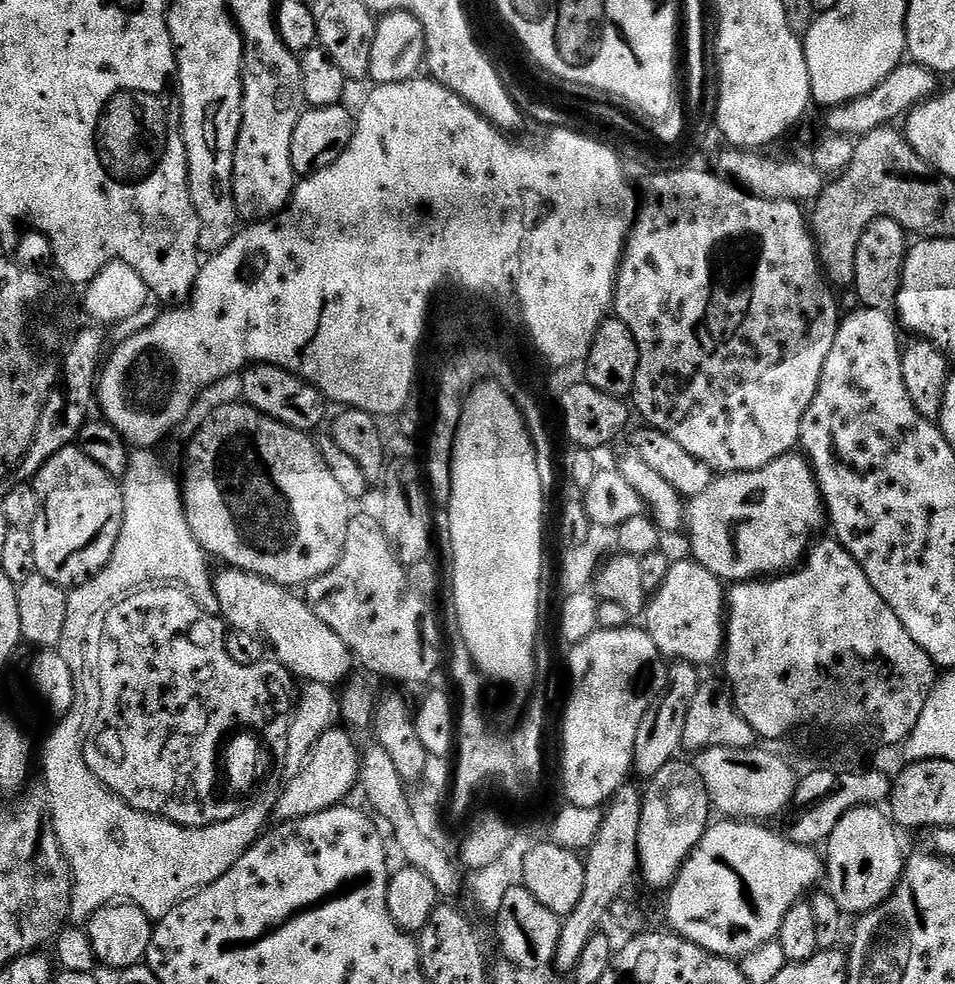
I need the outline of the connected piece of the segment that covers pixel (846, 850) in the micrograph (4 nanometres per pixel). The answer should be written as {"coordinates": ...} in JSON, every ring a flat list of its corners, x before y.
{"coordinates":[[863,806,842,815,841,821,828,836,826,890,849,917,863,916,892,895,906,863,906,852,900,849,899,834,897,825,883,807]]}

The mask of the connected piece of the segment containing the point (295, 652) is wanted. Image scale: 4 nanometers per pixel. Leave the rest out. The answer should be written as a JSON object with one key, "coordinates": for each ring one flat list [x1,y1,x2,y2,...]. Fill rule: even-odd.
{"coordinates":[[228,568,214,580,214,604,216,600,215,607,219,615,224,617,229,629,237,628,256,640,265,640,272,647,271,655,301,681,329,686,343,685,354,672,354,657,351,650,346,646,346,642,342,642,342,638,338,638,338,634,334,634,334,630,330,630,330,626,326,626,326,622,322,622,322,618,318,618,318,614,314,614,307,599,300,597,299,600,296,594,293,589,284,588,281,584,271,584,261,576,241,572,239,568]]}

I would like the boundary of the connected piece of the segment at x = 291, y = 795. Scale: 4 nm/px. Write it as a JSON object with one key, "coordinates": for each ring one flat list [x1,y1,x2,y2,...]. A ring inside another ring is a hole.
{"coordinates":[[343,727,329,728,322,738,312,748,308,761,291,777,292,780,280,792,280,797,274,804,274,816,281,824,291,820,301,820,310,814,325,812,331,808,343,805,344,800,357,787,360,779,361,749,356,749,353,733],[277,816,277,817,276,817]]}

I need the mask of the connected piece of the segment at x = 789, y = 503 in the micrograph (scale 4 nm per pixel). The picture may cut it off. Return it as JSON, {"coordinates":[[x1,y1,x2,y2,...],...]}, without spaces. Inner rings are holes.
{"coordinates":[[789,454,753,472,717,475,702,494,687,501,684,528,692,547,691,559,706,566,710,574,724,582,759,580,793,571,807,557,819,532,826,528,826,509,812,465,803,455]]}

